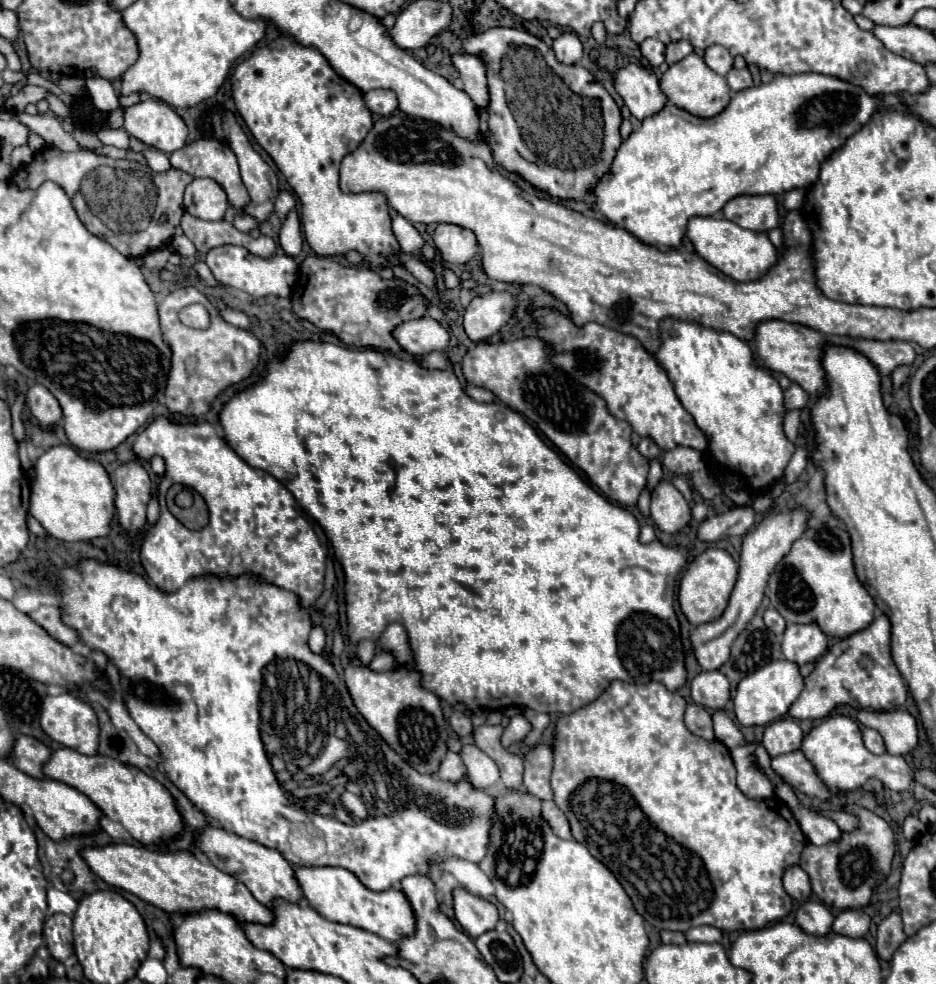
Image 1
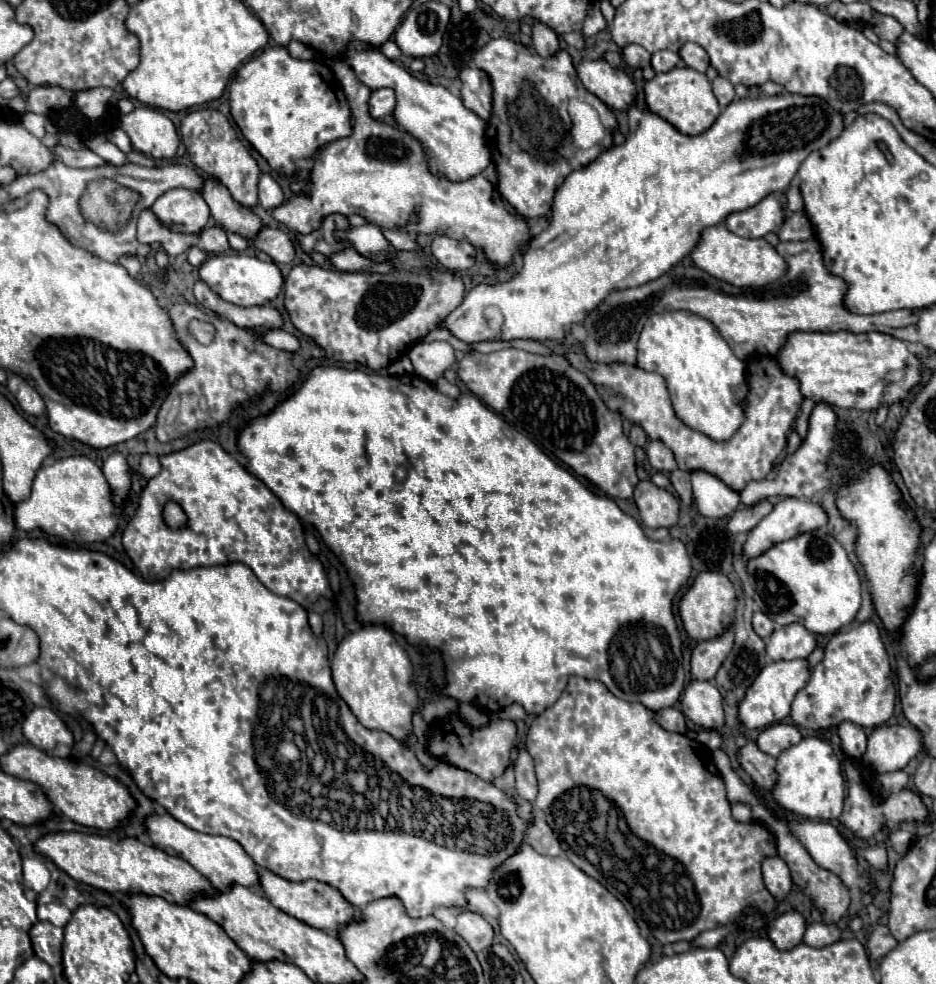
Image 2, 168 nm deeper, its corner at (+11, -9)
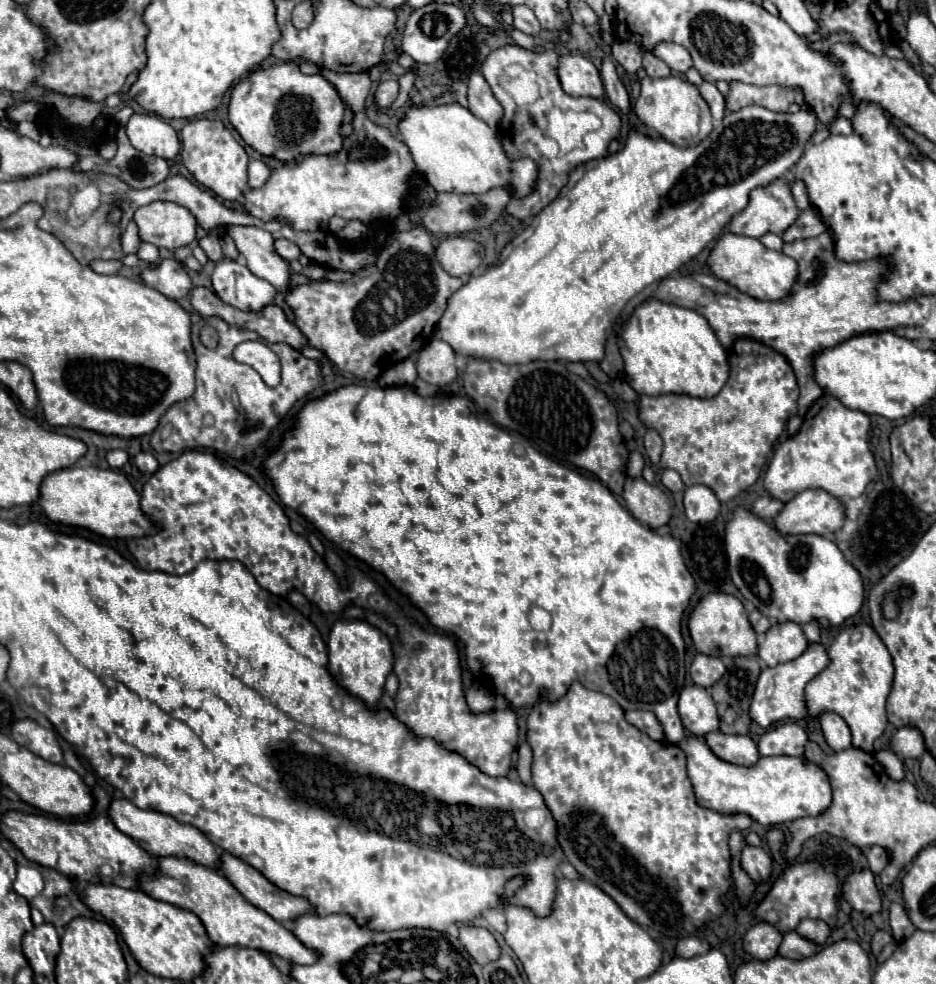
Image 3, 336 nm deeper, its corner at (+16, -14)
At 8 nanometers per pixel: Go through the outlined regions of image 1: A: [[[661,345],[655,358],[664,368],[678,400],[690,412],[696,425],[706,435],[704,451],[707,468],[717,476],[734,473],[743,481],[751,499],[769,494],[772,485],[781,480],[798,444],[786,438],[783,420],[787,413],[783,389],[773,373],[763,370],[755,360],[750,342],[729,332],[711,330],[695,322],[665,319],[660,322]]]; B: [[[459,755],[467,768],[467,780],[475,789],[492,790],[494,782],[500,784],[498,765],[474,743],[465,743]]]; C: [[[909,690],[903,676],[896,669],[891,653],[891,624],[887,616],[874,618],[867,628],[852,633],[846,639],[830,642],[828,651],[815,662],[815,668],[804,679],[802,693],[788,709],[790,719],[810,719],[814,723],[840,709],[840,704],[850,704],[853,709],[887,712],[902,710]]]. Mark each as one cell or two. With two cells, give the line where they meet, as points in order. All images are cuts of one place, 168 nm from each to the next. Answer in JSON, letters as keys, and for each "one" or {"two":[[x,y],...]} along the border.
{"A":"one","B":"one","C":"one"}

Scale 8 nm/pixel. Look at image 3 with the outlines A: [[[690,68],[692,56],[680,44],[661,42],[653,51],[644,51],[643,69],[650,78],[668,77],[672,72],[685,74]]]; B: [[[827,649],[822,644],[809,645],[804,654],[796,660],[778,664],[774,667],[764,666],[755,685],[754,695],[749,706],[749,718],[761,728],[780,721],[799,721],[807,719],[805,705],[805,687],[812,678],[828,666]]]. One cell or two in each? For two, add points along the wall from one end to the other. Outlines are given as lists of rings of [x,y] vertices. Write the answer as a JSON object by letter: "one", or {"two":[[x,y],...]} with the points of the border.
{"A":{"two":[[652,51],[663,61],[672,71]]},"B":"one"}

